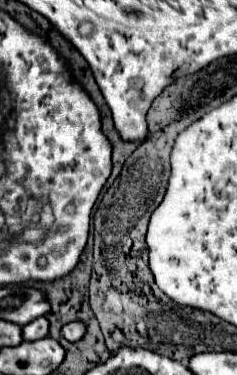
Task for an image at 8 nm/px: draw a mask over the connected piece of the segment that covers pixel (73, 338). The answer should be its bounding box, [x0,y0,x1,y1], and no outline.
[63,322,85,342]

